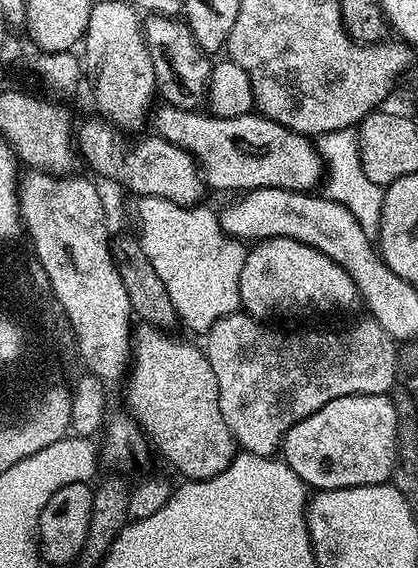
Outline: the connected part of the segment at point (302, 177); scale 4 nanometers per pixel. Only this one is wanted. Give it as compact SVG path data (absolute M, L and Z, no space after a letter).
M166 105L158 113L157 136L187 149L204 178L214 189L293 189L296 193L314 191L324 177L324 162L315 142L294 133L269 117L245 113L239 117L216 117L205 112L177 109Z

